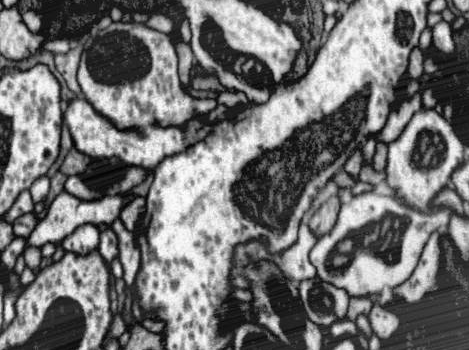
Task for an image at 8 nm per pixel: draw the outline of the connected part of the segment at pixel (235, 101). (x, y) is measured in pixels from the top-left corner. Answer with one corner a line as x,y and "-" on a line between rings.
222,91
218,97
216,97
218,103
230,107
230,109
236,109
236,107
244,107
248,105
248,99
244,93
236,93
236,91

